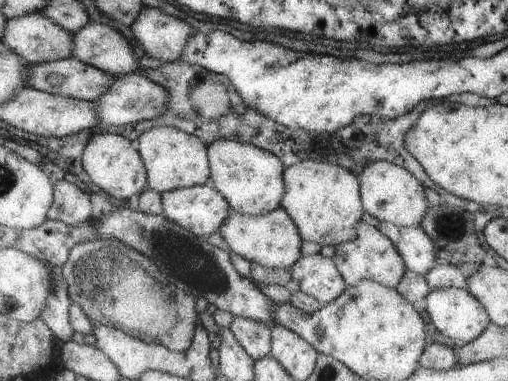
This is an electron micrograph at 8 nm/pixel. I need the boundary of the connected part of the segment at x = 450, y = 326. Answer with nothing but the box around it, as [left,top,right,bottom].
[425,287,490,342]

